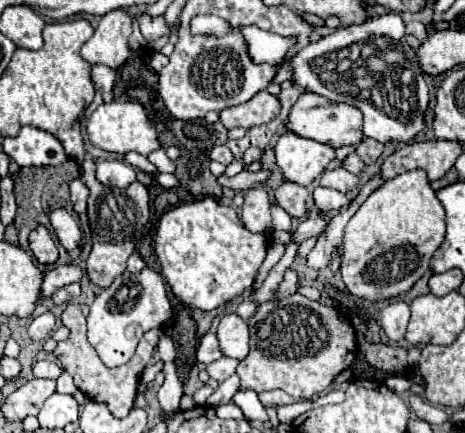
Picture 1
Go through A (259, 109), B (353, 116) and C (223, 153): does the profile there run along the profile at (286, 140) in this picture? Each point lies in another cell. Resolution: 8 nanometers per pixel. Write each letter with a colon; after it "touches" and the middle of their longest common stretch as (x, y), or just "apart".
A: apart
B: touches (311, 139)
C: apart

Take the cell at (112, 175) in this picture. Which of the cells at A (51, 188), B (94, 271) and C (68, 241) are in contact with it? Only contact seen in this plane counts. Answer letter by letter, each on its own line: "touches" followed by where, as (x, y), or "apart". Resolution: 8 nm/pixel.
A: apart
B: touches (106, 185)
C: apart

